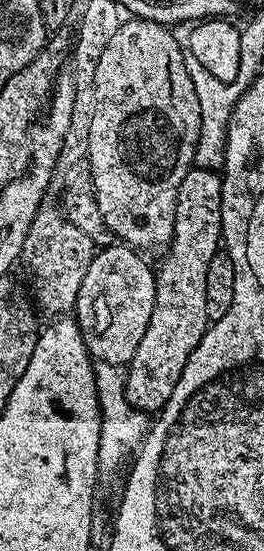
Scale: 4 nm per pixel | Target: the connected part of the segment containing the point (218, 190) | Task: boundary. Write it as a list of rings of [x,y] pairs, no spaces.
[[[192,168],[184,176],[174,217],[174,238],[170,242],[169,250],[165,251],[166,262],[156,266],[156,300],[152,308],[152,320],[148,320],[148,332],[144,332],[144,340],[140,340],[140,348],[136,348],[136,356],[132,356],[127,372],[126,395],[138,410],[165,411],[172,392],[176,392],[176,384],[192,352],[203,345],[202,337],[206,335],[208,325],[204,308],[204,280],[208,273],[208,263],[211,262],[212,256],[220,253],[220,243],[223,241],[222,201],[222,174],[219,171]]]

